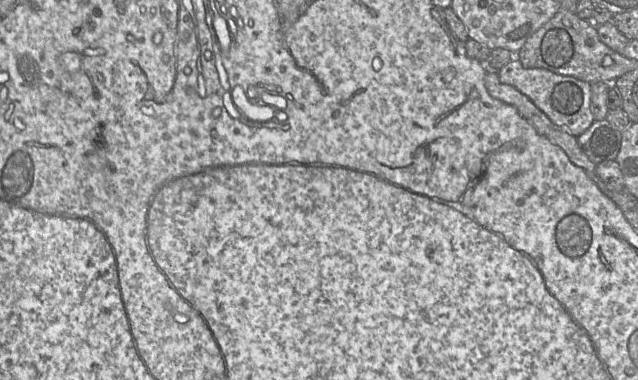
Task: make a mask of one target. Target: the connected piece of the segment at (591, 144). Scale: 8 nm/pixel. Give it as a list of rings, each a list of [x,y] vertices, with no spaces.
[[[606,119],[595,120],[577,137],[577,142],[588,158],[597,165],[602,161],[616,159],[621,146],[621,132]]]

